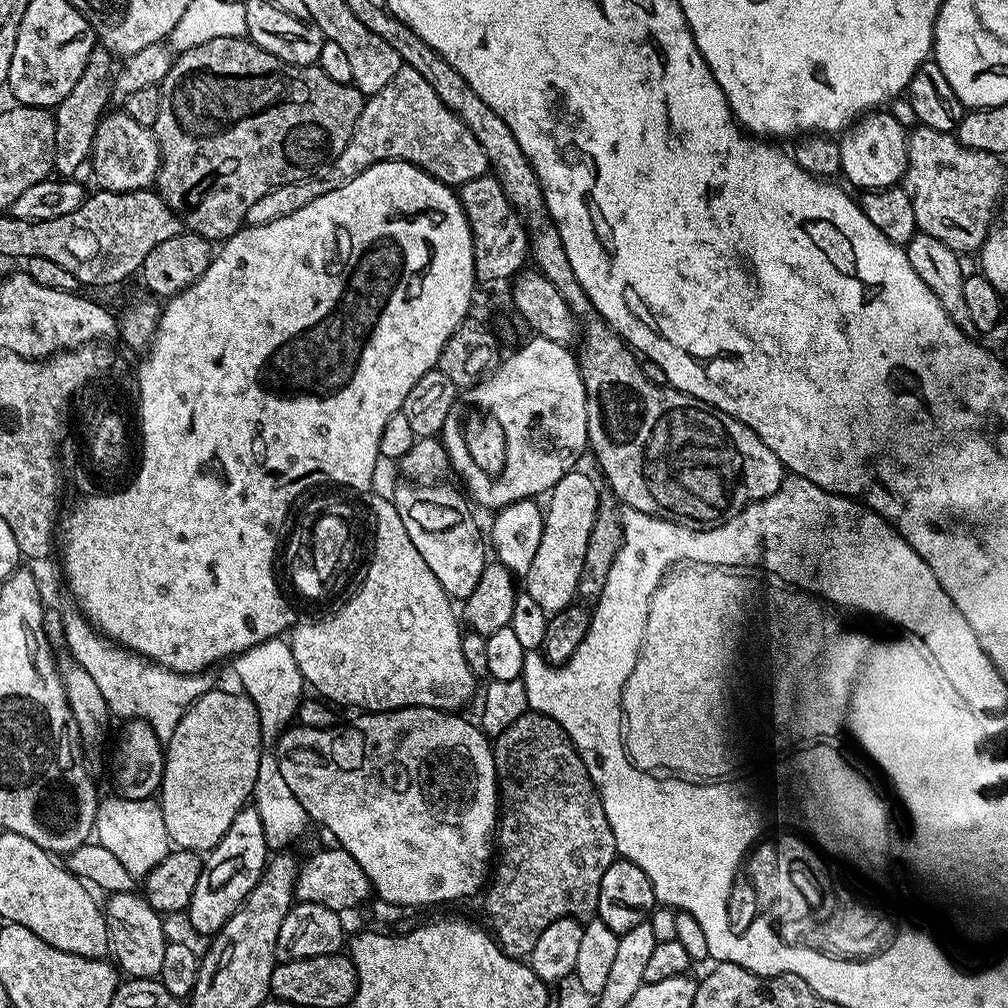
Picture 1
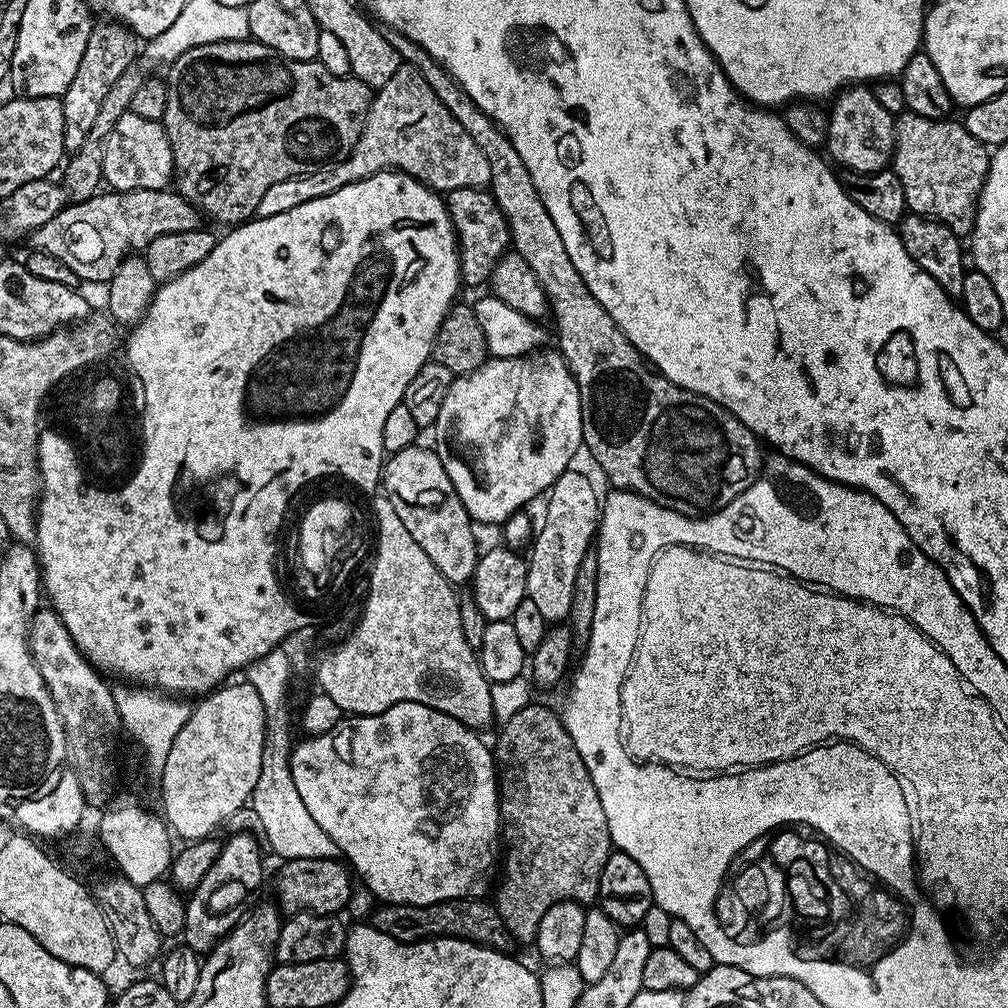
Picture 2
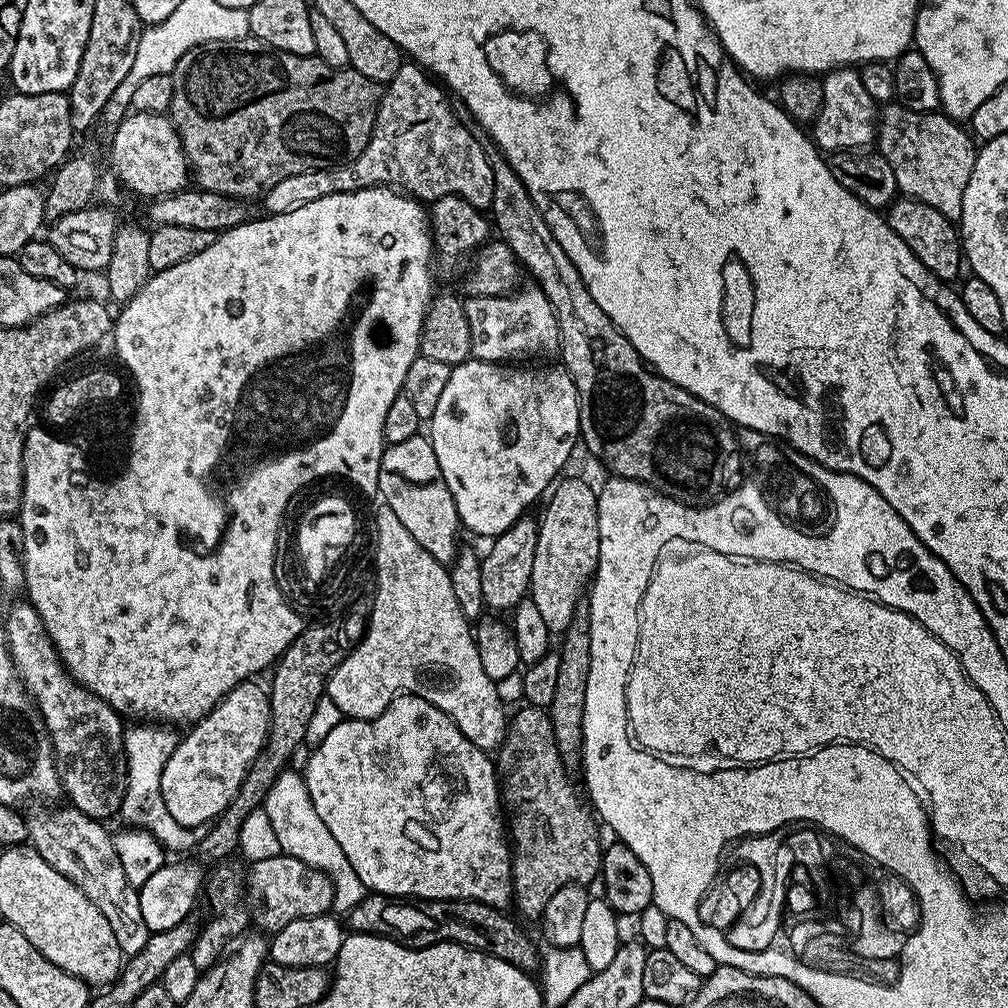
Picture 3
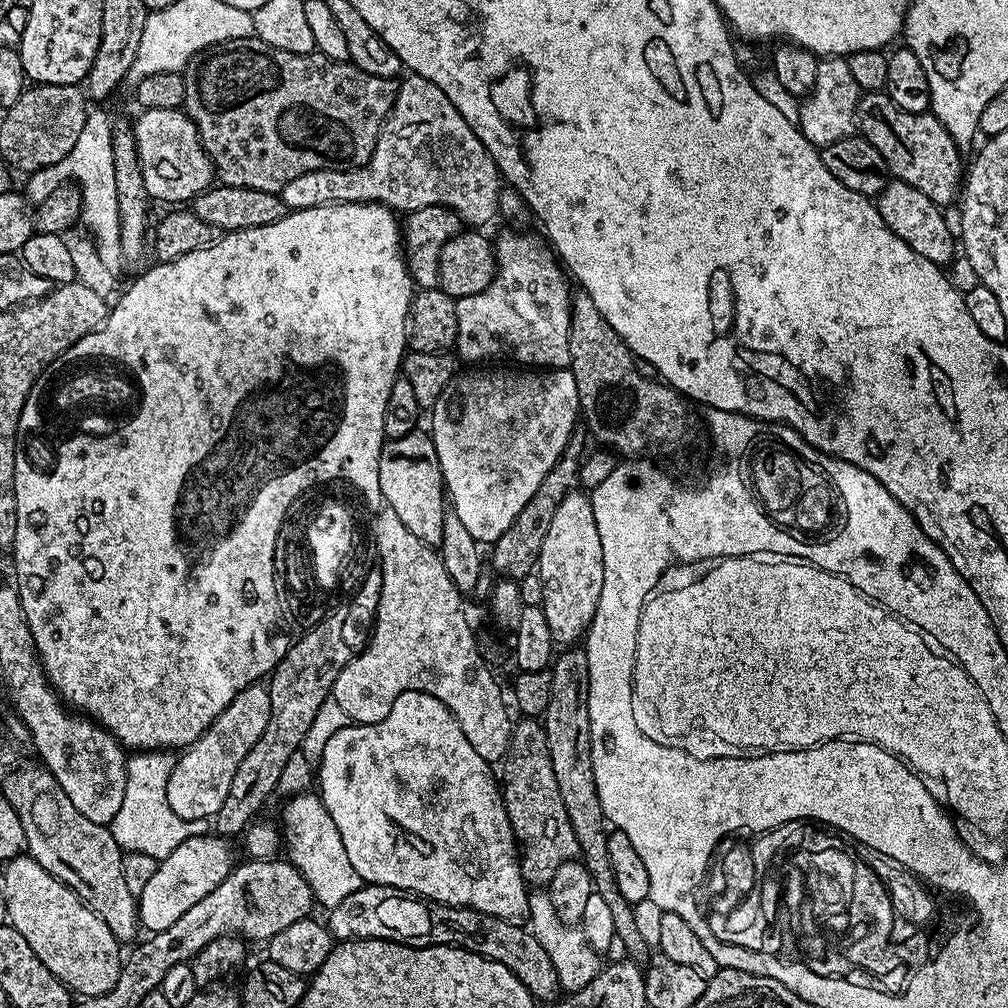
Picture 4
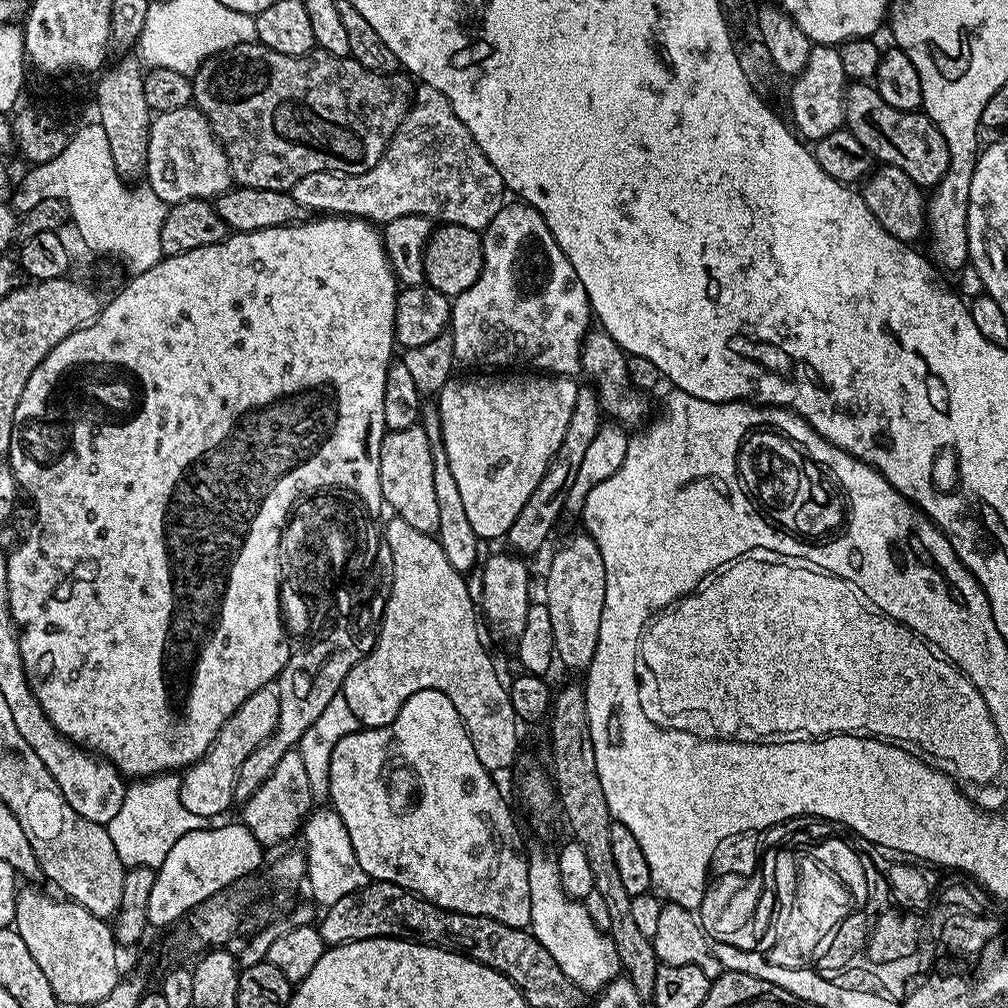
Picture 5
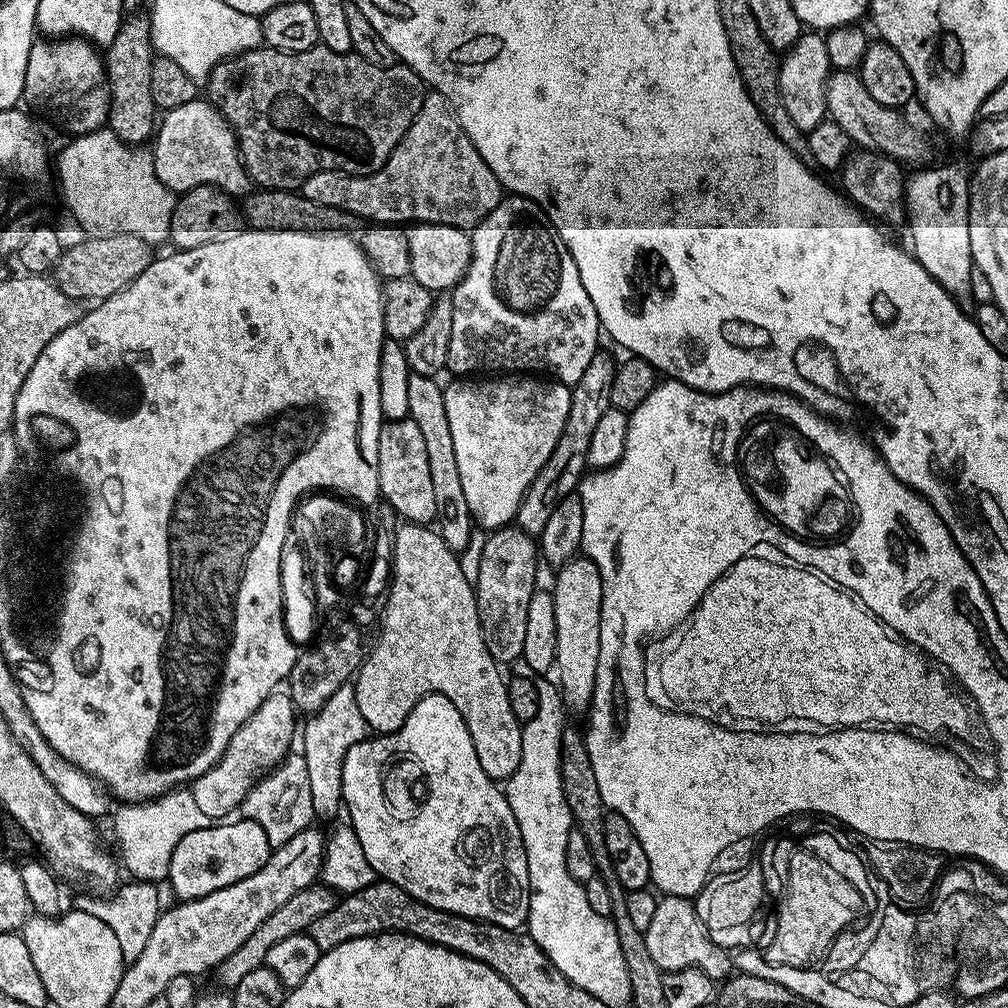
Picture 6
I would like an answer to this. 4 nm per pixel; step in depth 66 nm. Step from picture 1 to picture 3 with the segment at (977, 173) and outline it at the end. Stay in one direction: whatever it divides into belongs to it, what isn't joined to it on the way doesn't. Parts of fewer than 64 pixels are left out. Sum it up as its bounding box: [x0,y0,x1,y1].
[875,102,976,217]

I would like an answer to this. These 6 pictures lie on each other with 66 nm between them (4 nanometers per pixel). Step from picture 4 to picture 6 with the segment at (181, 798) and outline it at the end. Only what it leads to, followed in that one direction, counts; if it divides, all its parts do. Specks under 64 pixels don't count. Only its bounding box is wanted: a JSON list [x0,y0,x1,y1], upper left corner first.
[190,690,298,822]

